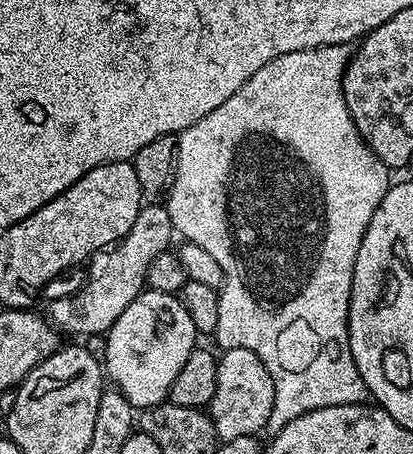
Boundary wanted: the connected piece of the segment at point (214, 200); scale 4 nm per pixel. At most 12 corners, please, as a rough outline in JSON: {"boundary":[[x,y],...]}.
{"boundary":[[283,53],[177,135],[174,232],[268,430],[365,403],[349,298],[391,186],[341,78]]}

